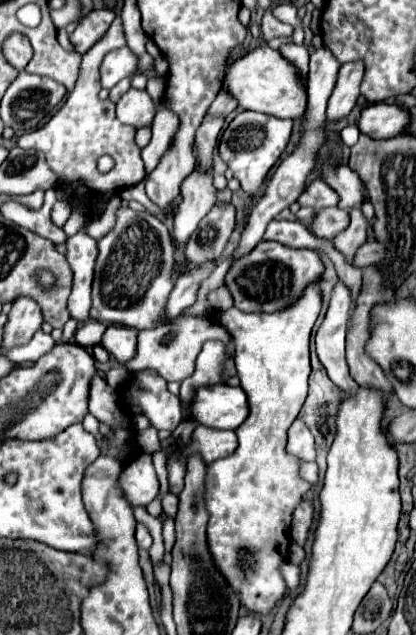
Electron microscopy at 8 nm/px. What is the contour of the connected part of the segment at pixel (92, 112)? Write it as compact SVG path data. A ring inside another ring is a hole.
M116 18L110 26L110 30L106 32L106 36L94 44L94 48L90 48L90 52L86 52L82 56L82 64L80 64L80 76L78 82L74 86L74 90L68 94L66 104L60 108L60 112L56 112L52 116L52 120L34 132L28 132L24 136L18 138L18 146L20 148L32 148L32 150L40 150L46 154L46 160L50 164L50 168L54 168L54 172L58 172L62 176L62 188L68 192L68 204L70 206L78 206L80 198L74 194L74 184L84 180L88 182L88 204L92 206L92 198L96 192L104 192L104 190L120 190L120 188L128 188L138 184L144 178L144 164L140 158L140 148L134 142L134 128L122 124L116 114L114 114L114 104L110 100L98 100L98 66L104 60L104 56L114 50L114 48L122 48L126 44L124 40L124 32L122 32L122 22L120 18ZM108 154L114 158L114 168L108 174L100 174L96 168L96 160Z

